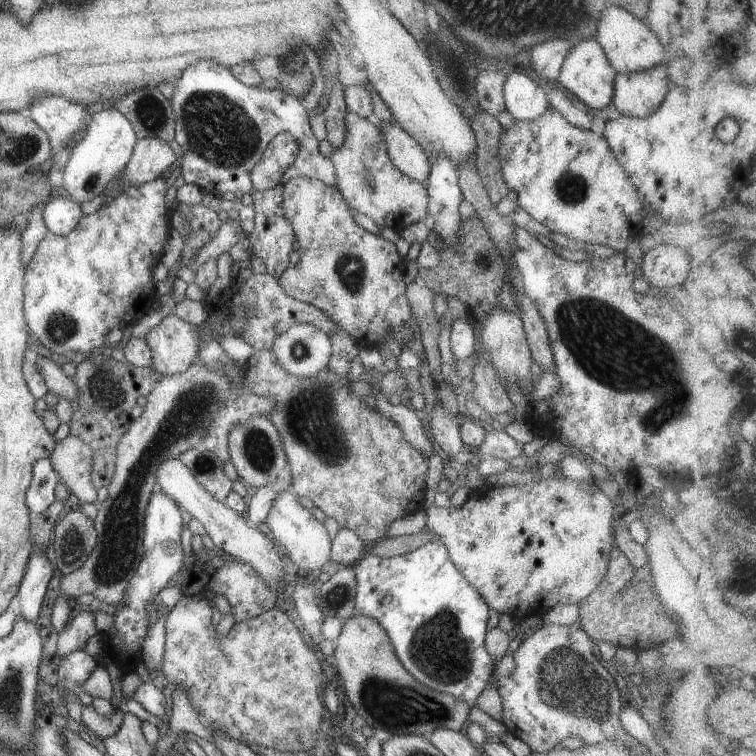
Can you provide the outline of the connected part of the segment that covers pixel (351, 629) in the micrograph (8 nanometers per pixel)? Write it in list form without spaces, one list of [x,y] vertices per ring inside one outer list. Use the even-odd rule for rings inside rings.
[[[349,615],[333,646],[335,670],[341,678],[341,686],[369,730],[381,729],[389,735],[423,735],[436,728],[461,730],[471,708],[468,702],[428,689],[413,679],[395,656],[386,630],[374,618]]]

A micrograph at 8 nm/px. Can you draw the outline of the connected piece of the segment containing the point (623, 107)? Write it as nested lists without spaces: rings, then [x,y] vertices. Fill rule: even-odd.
[[[665,63],[647,70],[617,73],[612,94],[616,110],[623,116],[635,118],[651,114],[671,86],[666,66]]]

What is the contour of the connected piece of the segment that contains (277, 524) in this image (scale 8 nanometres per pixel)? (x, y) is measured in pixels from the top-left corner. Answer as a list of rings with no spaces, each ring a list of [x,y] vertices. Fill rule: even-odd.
[[[289,490],[279,491],[266,514],[269,536],[278,544],[284,557],[288,557],[299,569],[315,573],[330,564],[330,539],[323,527],[311,513],[301,506]]]

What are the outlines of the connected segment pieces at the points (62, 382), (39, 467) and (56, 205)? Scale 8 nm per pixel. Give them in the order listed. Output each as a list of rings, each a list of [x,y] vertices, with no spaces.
[[[38,356],[34,363],[49,391],[68,401],[78,399],[80,392],[77,390],[73,378],[66,376],[57,363],[42,356]]]
[[[49,458],[36,460],[32,464],[32,477],[24,496],[24,501],[28,506],[28,509],[31,512],[35,512],[35,514],[43,512],[43,510],[45,510],[45,508],[47,508],[47,506],[49,506],[49,504],[55,500],[54,486],[58,482],[59,477],[57,476],[57,473],[52,469]]]
[[[59,193],[44,206],[42,219],[50,233],[63,236],[75,228],[81,215],[80,205]]]

